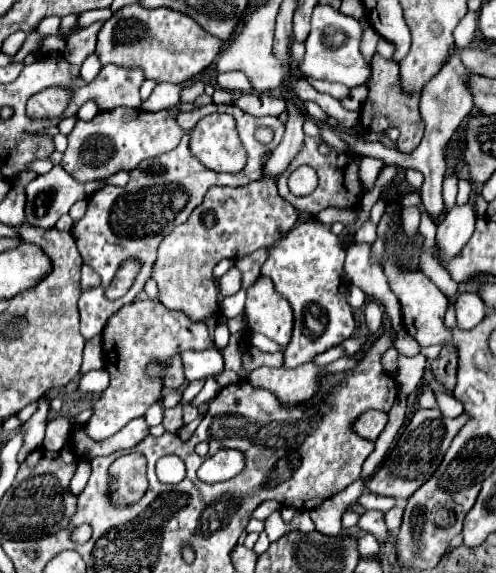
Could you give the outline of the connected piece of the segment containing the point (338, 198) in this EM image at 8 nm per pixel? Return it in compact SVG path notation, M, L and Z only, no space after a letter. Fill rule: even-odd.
M305 136L300 153L296 155L288 166L288 169L278 179L277 188L279 195L283 199L286 199L288 203L292 203L298 211L304 211L304 213L318 213L318 211L322 211L326 207L356 207L356 205L360 205L362 195L364 195L364 187L362 187L362 181L358 177L358 169L360 169L362 155L348 155L348 153L342 153L342 151L335 149L332 149L329 154L323 155L318 151L318 146L322 142L321 139ZM300 165L310 165L312 169L316 169L318 185L311 194L296 197L288 191L288 177Z

